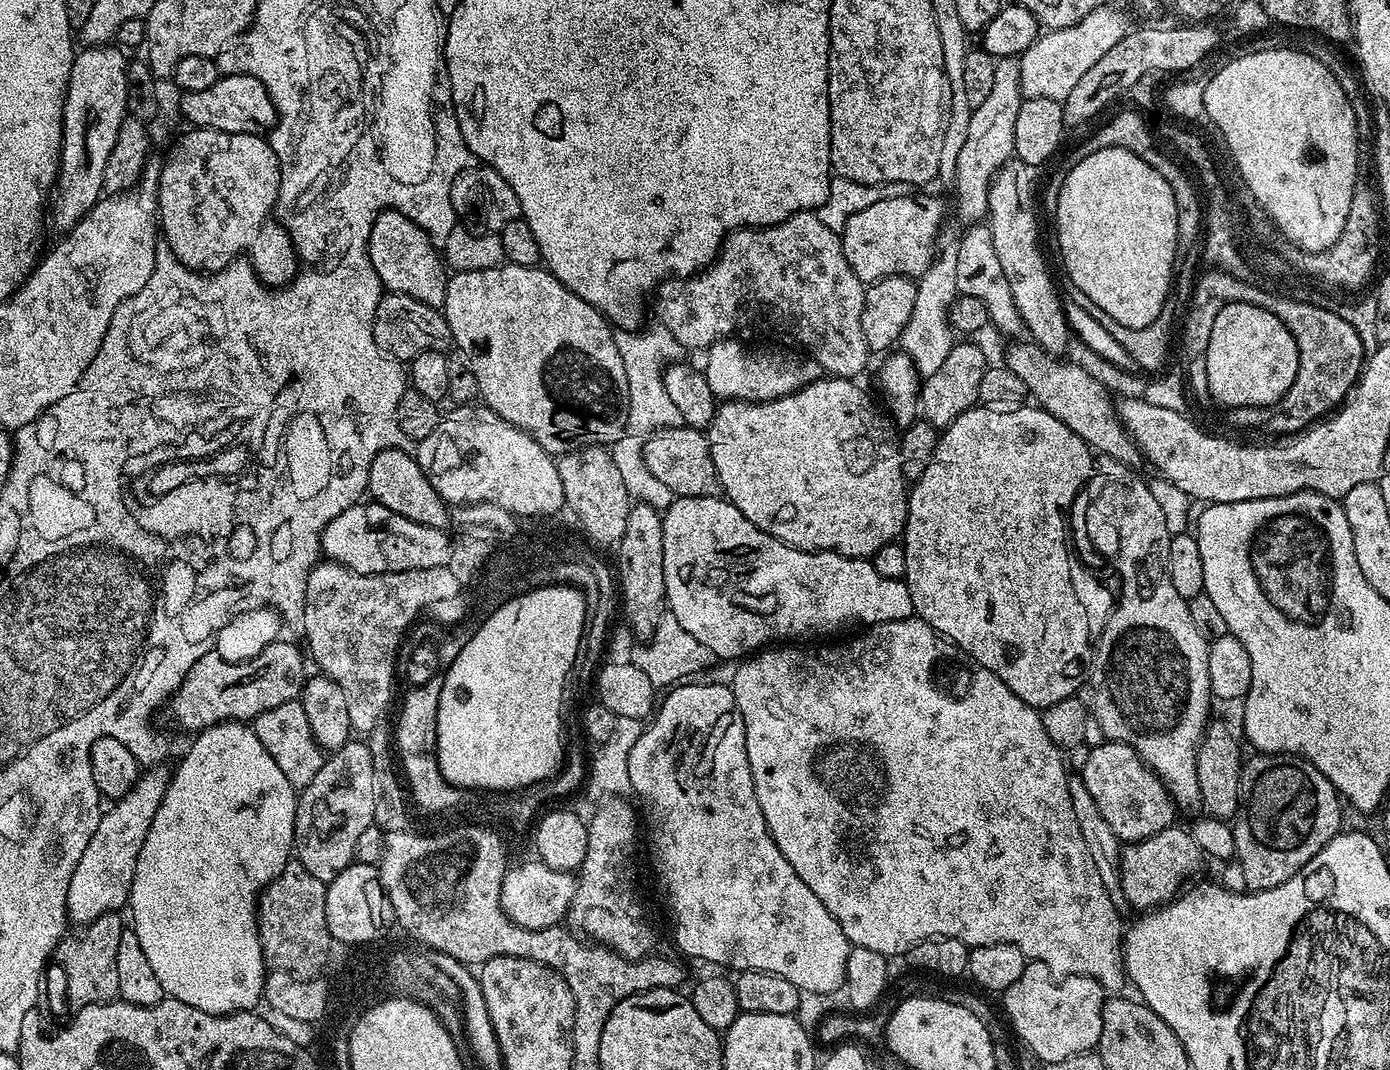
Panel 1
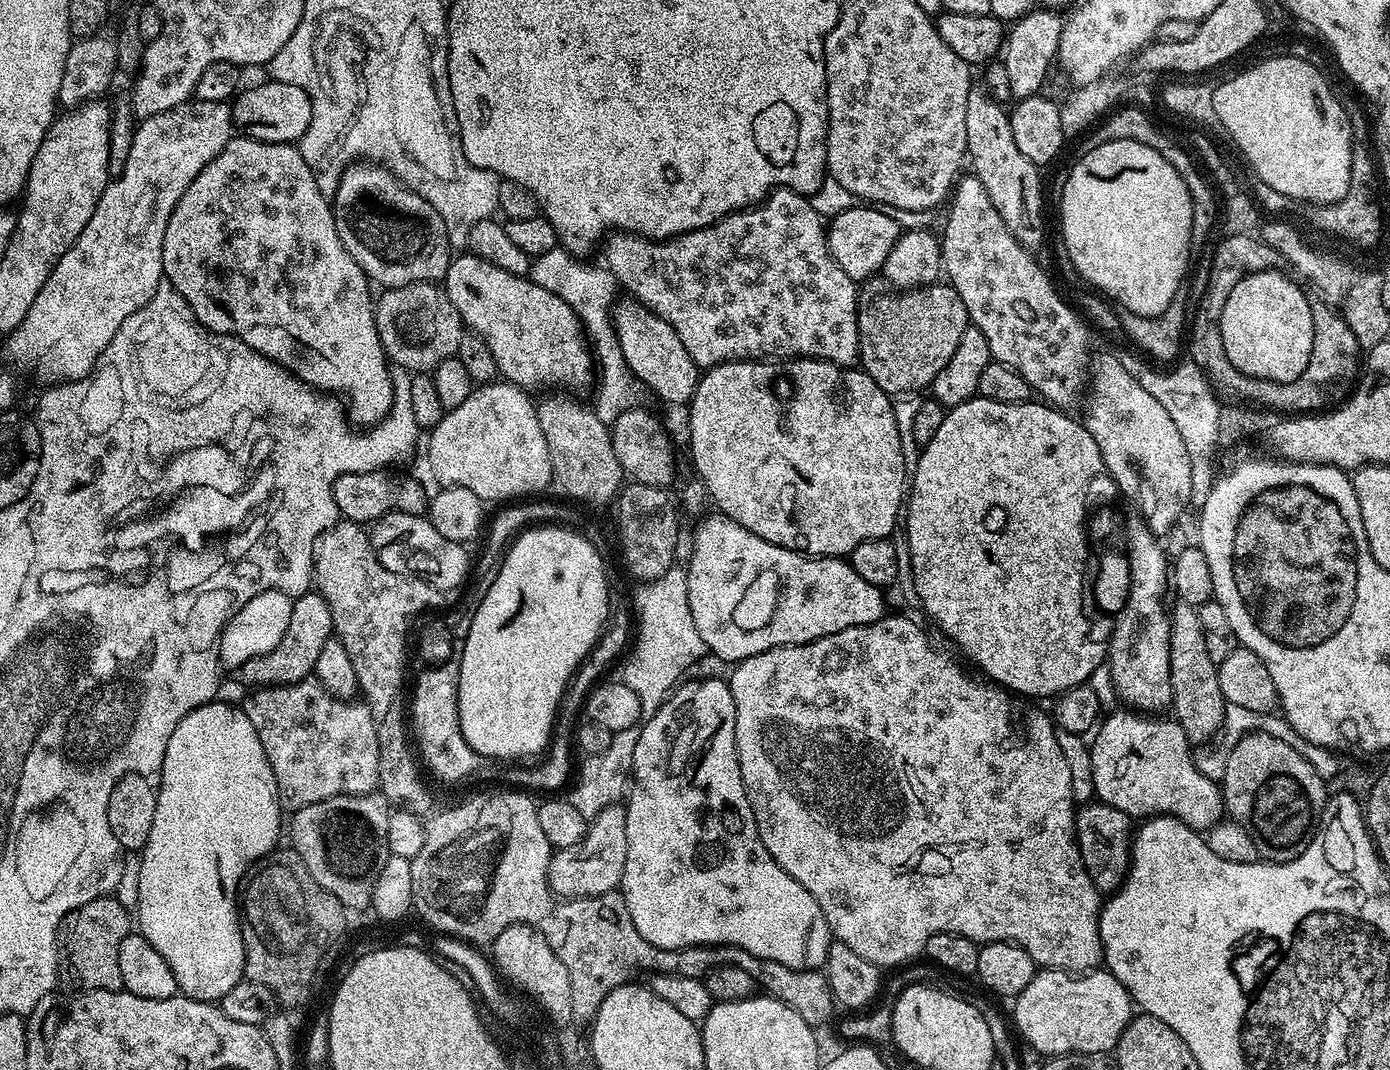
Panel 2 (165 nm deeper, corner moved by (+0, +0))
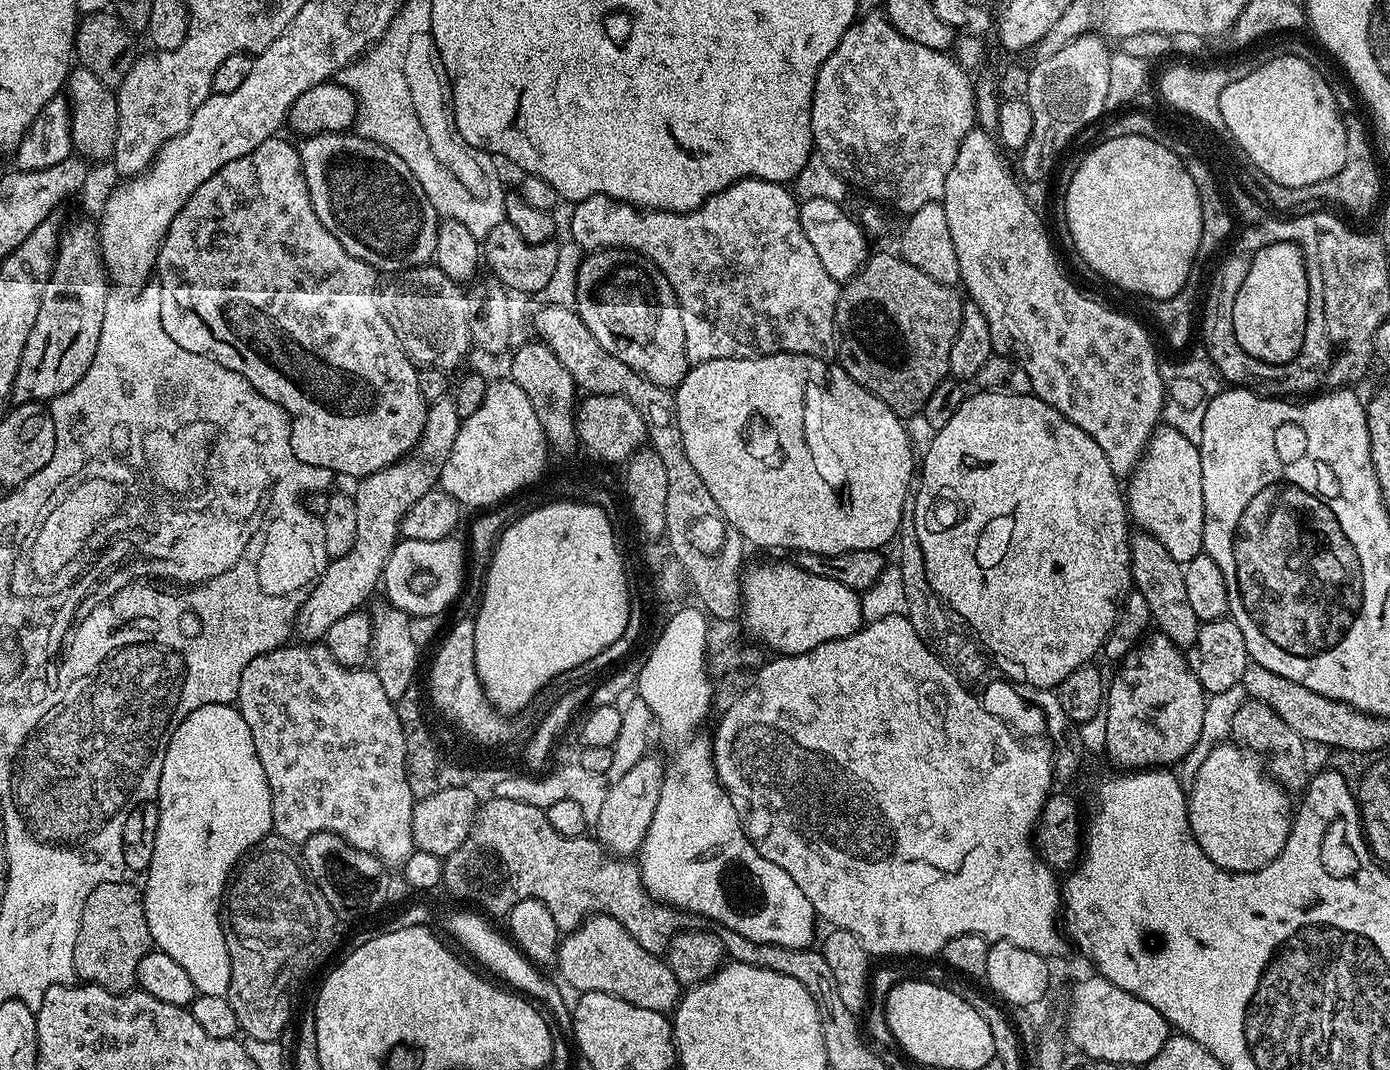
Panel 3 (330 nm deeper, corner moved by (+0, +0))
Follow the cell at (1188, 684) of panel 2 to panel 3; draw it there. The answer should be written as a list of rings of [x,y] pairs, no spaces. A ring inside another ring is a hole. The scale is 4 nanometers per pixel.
[[[1143,530],[1131,533],[1128,549],[1132,563],[1132,584],[1135,591],[1146,598],[1146,606],[1150,606],[1152,624],[1160,627],[1157,628],[1159,635],[1170,638],[1170,642],[1174,642],[1182,650],[1191,649],[1198,638],[1202,622],[1190,607],[1182,564],[1170,556],[1169,550],[1158,542],[1158,538]]]

